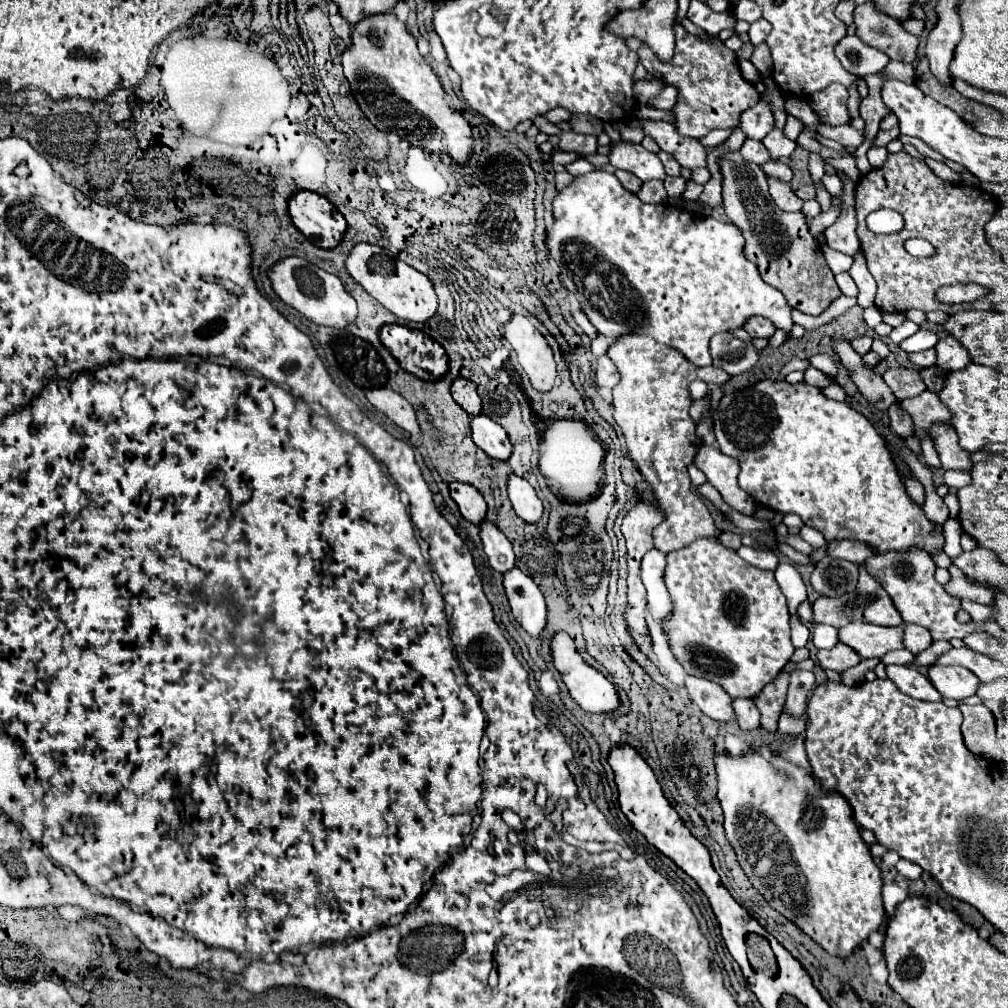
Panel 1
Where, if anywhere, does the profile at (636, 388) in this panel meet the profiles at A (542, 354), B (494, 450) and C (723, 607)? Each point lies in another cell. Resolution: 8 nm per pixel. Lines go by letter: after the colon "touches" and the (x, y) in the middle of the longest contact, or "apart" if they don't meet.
A: apart
B: apart
C: touches (692, 541)

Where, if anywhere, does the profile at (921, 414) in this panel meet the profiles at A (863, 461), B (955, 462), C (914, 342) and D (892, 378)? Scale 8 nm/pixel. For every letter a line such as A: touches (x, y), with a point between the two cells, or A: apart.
A: apart
B: touches (936, 424)
C: apart
D: touches (913, 396)

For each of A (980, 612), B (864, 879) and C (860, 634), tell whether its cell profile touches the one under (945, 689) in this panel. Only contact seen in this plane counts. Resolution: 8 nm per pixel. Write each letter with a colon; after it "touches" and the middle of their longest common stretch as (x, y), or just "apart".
A: apart
B: apart
C: apart

